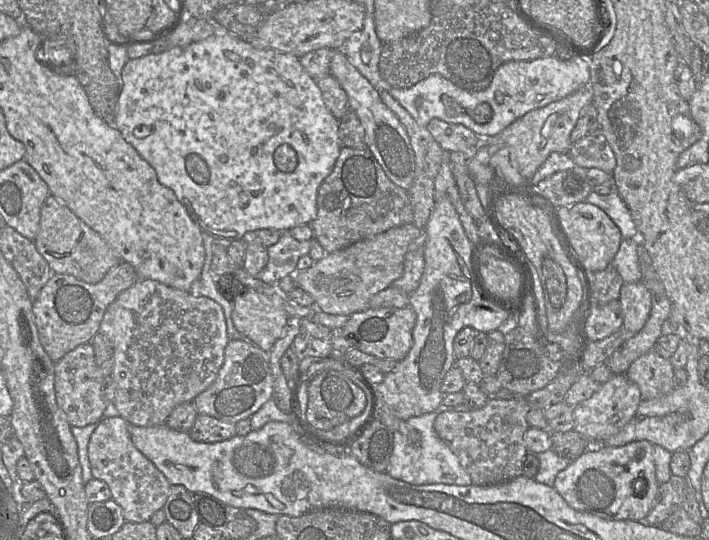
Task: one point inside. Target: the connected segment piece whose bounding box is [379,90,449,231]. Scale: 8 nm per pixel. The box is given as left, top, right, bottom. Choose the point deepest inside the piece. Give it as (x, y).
(429, 156)

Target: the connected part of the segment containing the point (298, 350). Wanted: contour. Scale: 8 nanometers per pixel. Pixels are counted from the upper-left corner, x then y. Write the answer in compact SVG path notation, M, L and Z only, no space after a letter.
M304 318L300 323L300 330L290 347L299 359L305 357L329 357L334 355L331 344L332 330L328 327Z

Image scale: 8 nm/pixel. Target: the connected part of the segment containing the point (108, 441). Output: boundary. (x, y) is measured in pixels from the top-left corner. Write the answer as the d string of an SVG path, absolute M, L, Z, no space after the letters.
M121 416L103 418L91 435L88 455L93 478L104 481L110 488L112 499L122 508L126 522L143 523L163 506L169 496L171 485L156 466L133 444L128 431L128 422Z

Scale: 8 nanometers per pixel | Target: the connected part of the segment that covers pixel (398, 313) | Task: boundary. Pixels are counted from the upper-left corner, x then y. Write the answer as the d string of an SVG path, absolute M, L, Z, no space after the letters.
M407 306L405 308L378 308L355 312L349 316L344 326L344 336L354 348L373 355L379 359L402 361L413 345L413 329L416 324L416 313Z

